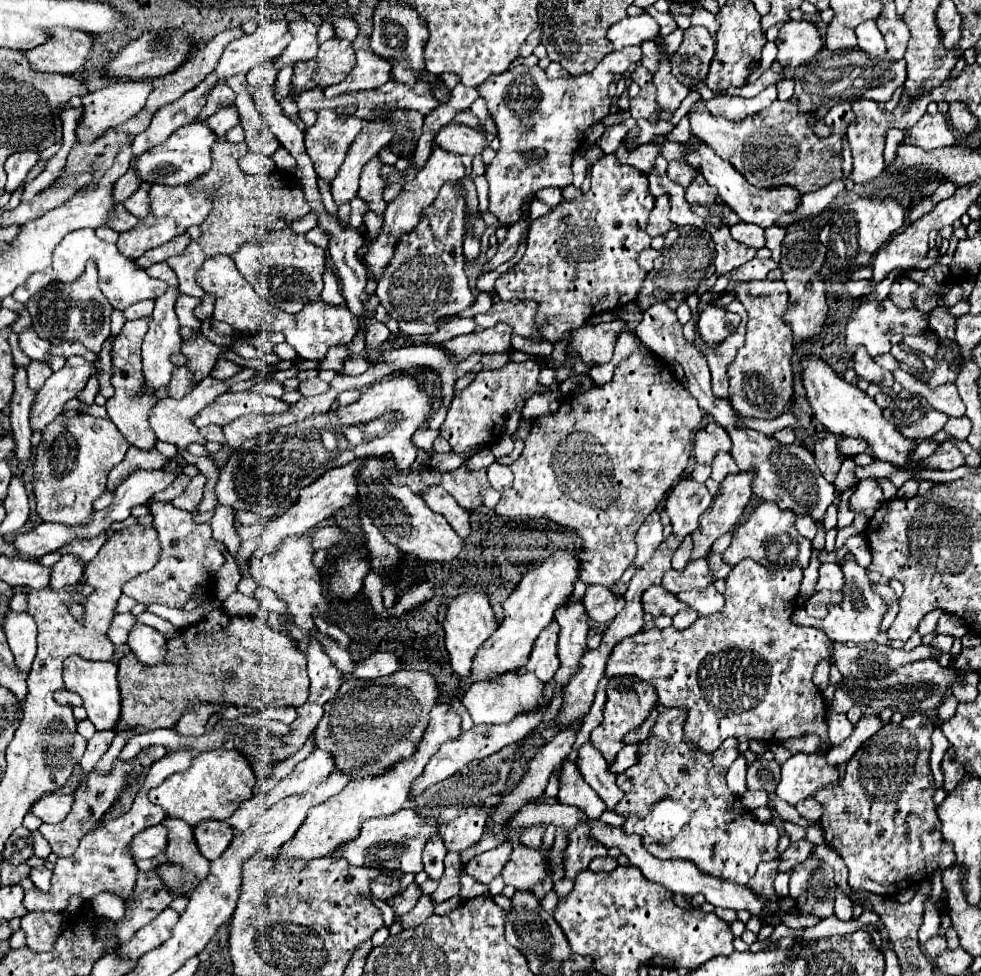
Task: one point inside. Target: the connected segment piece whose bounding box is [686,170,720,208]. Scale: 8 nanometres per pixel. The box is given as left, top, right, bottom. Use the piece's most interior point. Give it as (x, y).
(699, 193)

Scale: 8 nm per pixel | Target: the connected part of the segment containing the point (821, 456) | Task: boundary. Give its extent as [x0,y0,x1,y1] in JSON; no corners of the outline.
[812,434,844,482]

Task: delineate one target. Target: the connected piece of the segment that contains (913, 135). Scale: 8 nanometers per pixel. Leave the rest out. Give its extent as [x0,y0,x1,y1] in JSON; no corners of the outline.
[904,112,956,150]

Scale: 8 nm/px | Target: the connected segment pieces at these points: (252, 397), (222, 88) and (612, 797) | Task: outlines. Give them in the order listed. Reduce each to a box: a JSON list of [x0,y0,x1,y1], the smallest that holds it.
[[194,392,292,428],[195,83,235,122],[576,744,624,810]]

